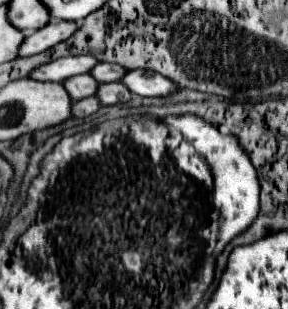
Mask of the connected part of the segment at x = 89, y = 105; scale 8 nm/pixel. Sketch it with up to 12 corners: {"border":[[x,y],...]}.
{"border":[[97,96],[73,102],[73,116],[85,118],[101,108]]}

